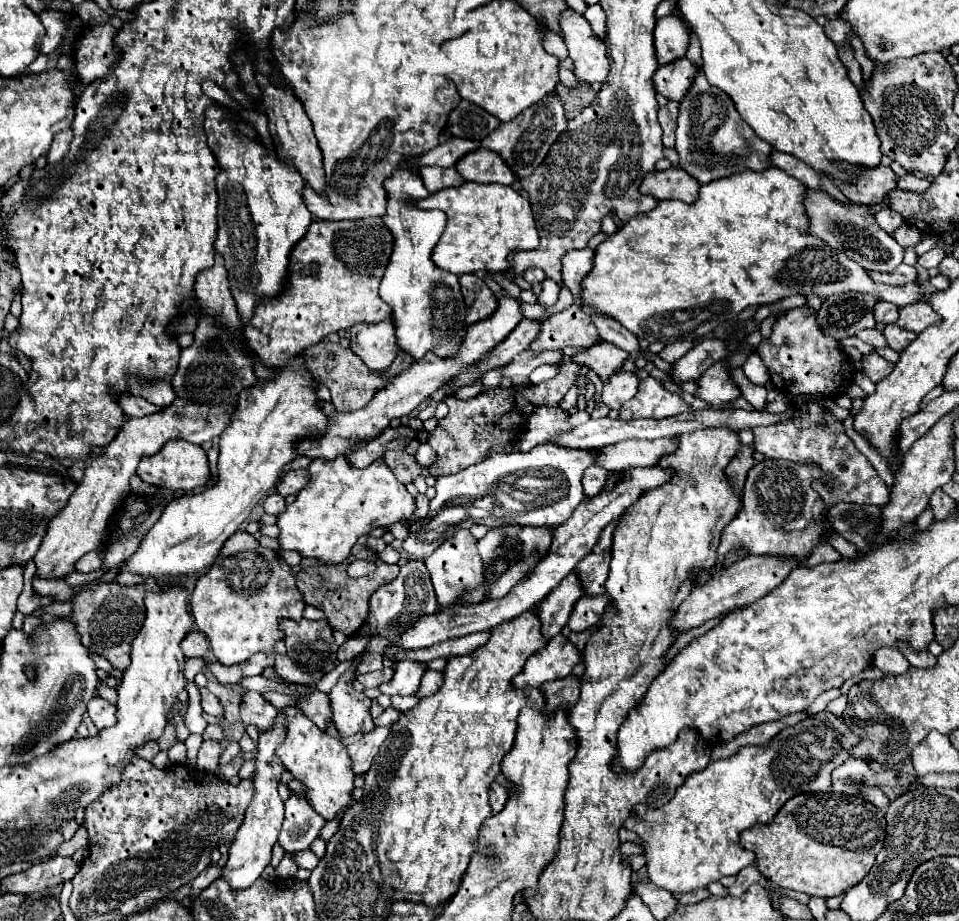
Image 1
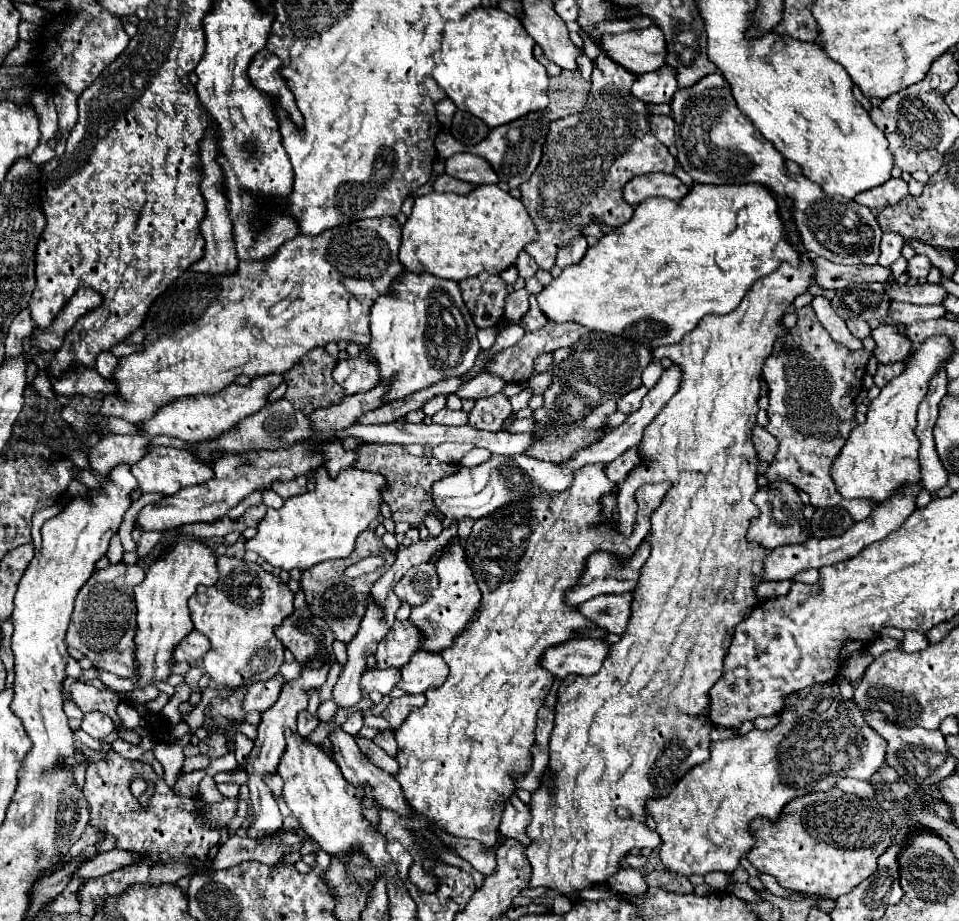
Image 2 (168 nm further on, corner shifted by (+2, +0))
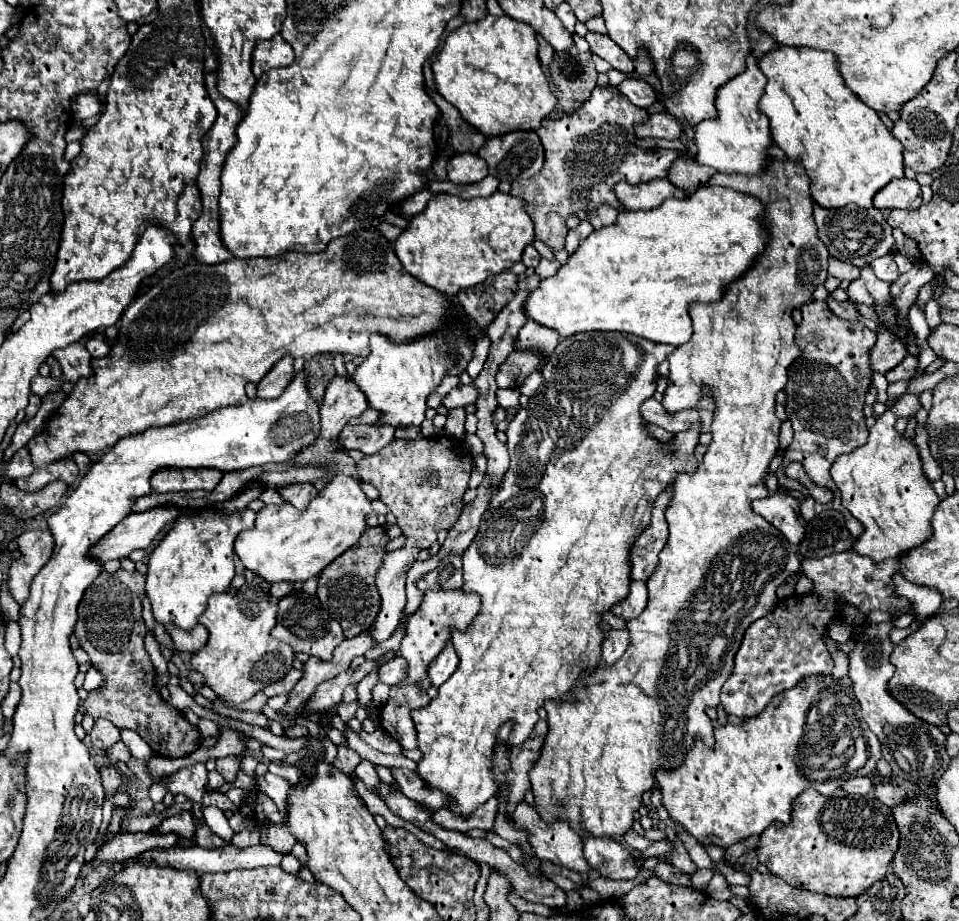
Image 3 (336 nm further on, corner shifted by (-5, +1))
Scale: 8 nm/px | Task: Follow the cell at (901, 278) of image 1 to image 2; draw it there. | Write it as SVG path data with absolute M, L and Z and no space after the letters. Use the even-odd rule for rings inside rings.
M821 256L813 260L815 264L815 282L821 288L845 288L847 284L863 284L863 282L887 282L891 270L883 266L843 266L829 262Z

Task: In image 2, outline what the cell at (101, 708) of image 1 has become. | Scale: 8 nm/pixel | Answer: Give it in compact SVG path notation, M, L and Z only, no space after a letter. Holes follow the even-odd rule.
M87 712L83 716L83 724L81 728L95 740L101 740L105 736L109 736L115 730L115 724L109 716L101 714L101 712Z

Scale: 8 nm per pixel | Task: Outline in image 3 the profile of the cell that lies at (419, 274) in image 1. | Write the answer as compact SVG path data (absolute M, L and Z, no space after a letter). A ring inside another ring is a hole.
M464 315L448 321L446 327L432 335L412 339L408 343L396 343L384 335L370 337L370 355L356 369L352 379L366 393L372 409L382 411L380 423L390 423L394 427L420 425L424 421L426 397L442 383L446 375L462 375L466 365L474 357L474 337L468 329L468 319Z

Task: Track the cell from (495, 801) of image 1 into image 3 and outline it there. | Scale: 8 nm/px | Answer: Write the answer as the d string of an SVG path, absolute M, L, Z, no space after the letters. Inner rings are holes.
M526 801L518 803L512 821L516 821L520 829L528 829L528 843L536 857L550 859L556 865L570 867L578 873L590 871L590 865L582 857L582 841L566 821L558 819L554 825L544 823L538 811Z

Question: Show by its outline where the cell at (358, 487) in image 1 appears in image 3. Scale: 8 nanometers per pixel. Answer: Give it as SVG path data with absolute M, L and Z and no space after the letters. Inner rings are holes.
M340 475L334 477L312 501L306 509L296 509L294 505L282 503L282 505L266 505L258 517L256 517L256 525L254 529L242 531L236 537L234 549L238 553L238 557L242 559L244 567L258 573L262 579L276 583L276 581L306 581L310 577L316 577L328 563L332 563L336 557L340 557L344 551L348 551L352 545L356 545L356 541L360 539L360 535L366 529L366 515L370 515L372 503L370 499L364 495L362 491L362 481L356 477L348 477L348 475Z

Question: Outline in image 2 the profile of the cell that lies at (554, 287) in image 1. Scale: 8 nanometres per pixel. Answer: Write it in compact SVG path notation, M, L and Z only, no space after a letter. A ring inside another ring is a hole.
M531 294L529 300L531 300L531 308L529 308L529 312L521 318L519 326L525 328L525 332L541 330L541 328L547 324L547 318L545 318L545 314L541 314L541 310L537 310L537 300L535 300L533 294Z

